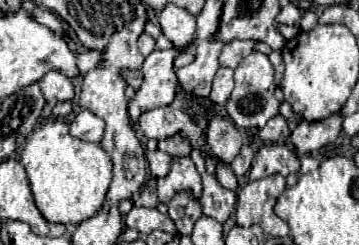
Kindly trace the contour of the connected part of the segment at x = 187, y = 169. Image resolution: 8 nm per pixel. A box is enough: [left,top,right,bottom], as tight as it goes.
[157,157,201,203]

